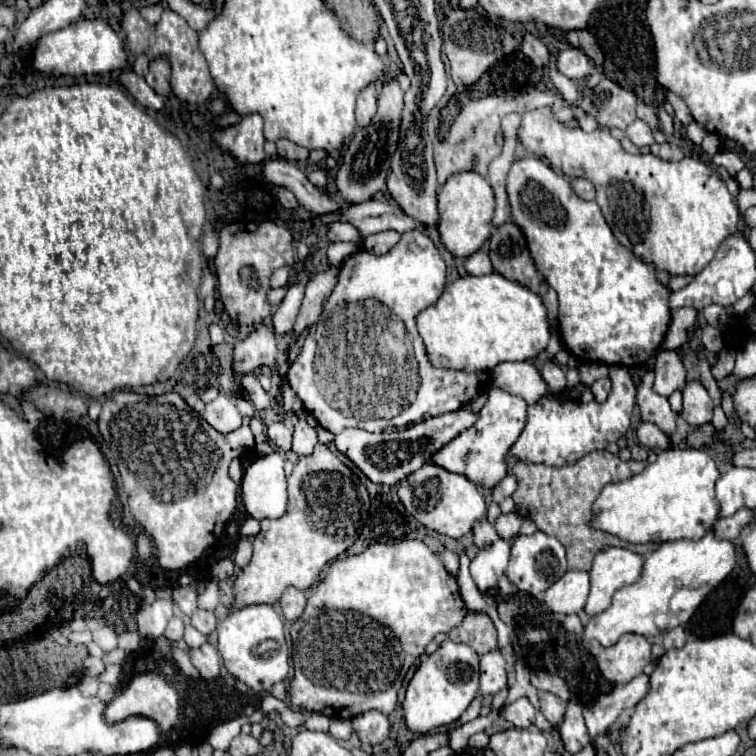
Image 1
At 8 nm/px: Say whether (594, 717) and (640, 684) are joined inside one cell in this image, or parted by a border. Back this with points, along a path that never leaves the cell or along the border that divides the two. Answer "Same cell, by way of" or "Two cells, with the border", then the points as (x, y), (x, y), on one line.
Same cell, by way of (597, 711)

